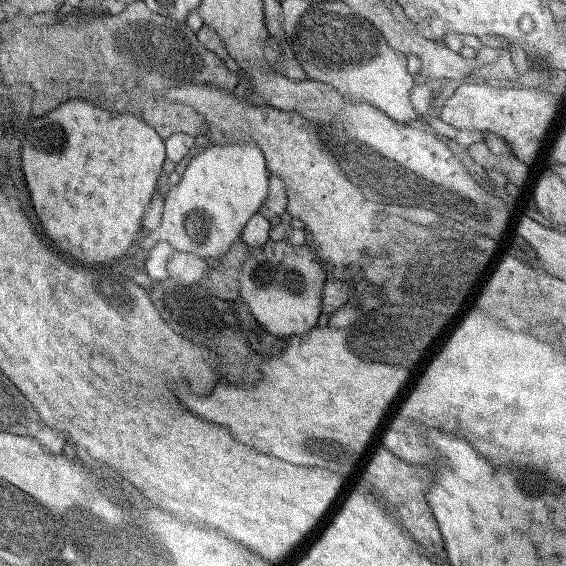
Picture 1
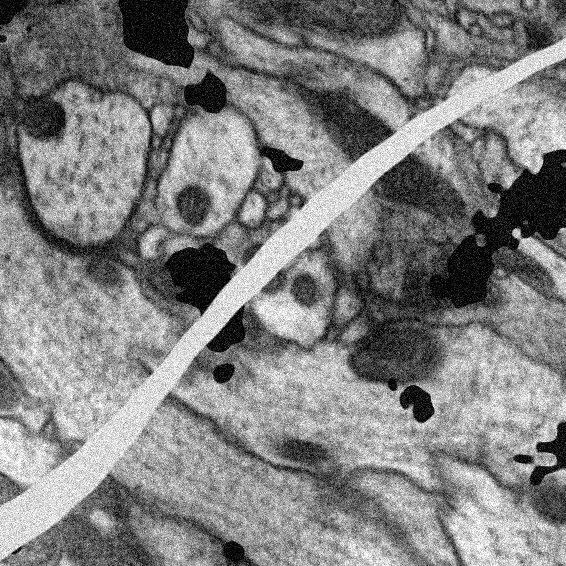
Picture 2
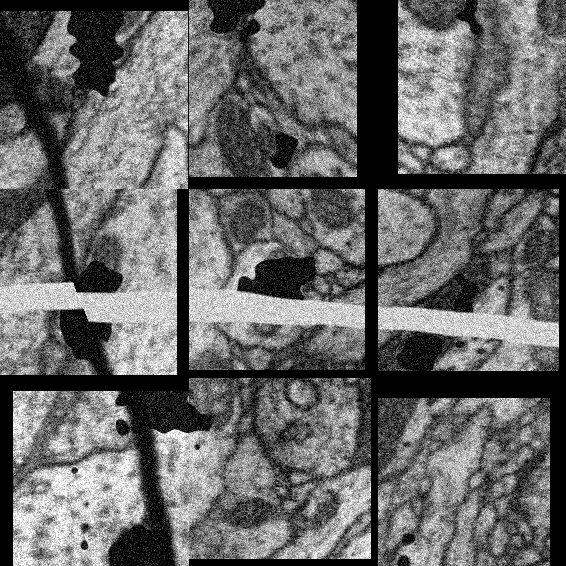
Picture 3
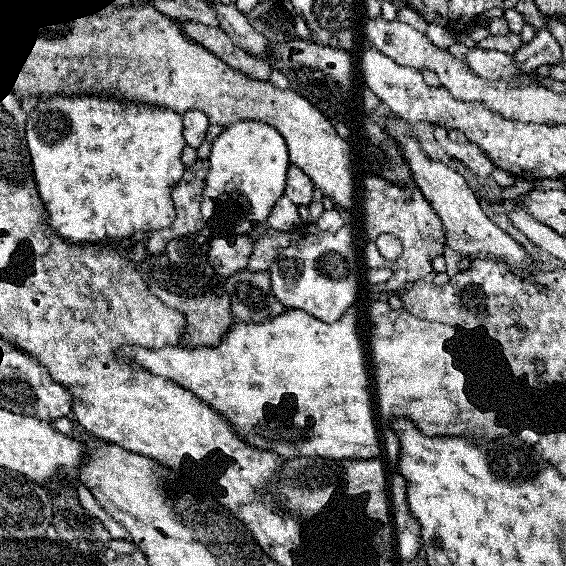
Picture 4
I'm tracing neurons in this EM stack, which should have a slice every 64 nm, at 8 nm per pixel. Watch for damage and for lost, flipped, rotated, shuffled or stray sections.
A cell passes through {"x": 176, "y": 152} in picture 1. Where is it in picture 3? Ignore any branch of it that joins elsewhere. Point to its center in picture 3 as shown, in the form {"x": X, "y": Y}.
{"x": 455, "y": 158}

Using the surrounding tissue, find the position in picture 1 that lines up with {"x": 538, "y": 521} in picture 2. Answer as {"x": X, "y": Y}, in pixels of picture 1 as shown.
{"x": 513, "y": 494}

